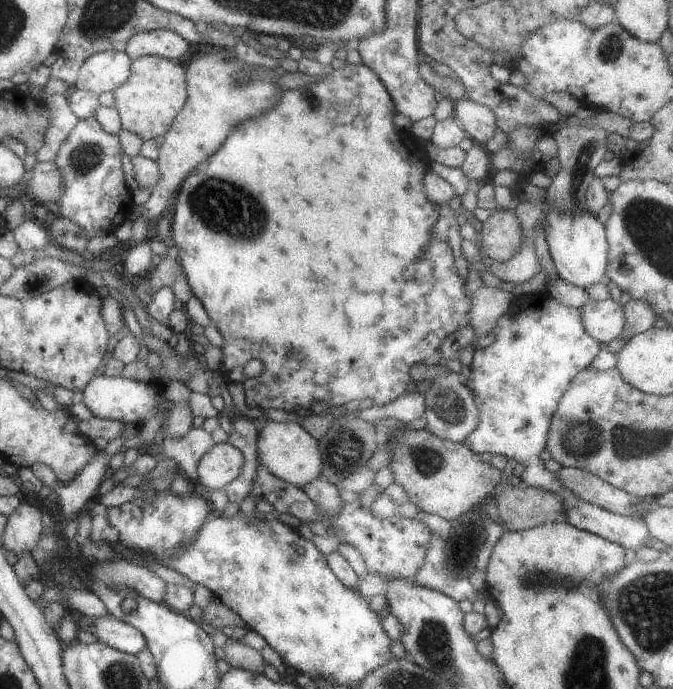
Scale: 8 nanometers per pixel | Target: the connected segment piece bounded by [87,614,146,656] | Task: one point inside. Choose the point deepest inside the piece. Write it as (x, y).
(116, 634)

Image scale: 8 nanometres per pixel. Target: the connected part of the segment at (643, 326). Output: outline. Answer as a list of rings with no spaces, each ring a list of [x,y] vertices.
[[[629,298],[622,310],[623,316],[625,316],[625,324],[619,332],[619,340],[629,340],[635,334],[645,332],[651,328],[657,318],[657,314],[651,310],[651,306],[643,300],[637,300],[637,298]]]

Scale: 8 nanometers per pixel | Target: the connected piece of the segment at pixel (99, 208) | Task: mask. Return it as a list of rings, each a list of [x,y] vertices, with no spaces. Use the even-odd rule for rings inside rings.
[[[92,117],[78,120],[52,161],[59,171],[62,188],[61,196],[55,200],[58,210],[51,218],[79,226],[87,240],[101,233],[119,233],[135,208],[121,170],[121,151],[117,135],[101,130]]]

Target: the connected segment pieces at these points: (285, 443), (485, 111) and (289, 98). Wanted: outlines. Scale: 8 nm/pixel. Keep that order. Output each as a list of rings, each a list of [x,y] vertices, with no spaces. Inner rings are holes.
[[[290,421],[267,422],[259,430],[255,446],[257,458],[267,468],[267,472],[293,488],[302,490],[307,482],[319,478],[321,474],[321,456],[316,441],[299,424]]]
[[[464,99],[453,102],[452,107],[452,116],[472,142],[476,141],[484,145],[493,136],[499,118],[494,116],[487,106]]]
[[[346,63],[303,88],[282,89],[273,108],[233,126],[223,138],[221,146],[187,174],[175,196],[170,230],[176,259],[192,296],[199,300],[203,311],[223,337],[219,372],[228,384],[240,382],[243,385],[248,408],[282,409],[293,414],[299,408],[309,409],[315,402],[331,407],[369,398],[376,406],[388,404],[407,391],[410,367],[417,363],[436,366],[440,360],[439,348],[443,338],[467,325],[469,292],[465,290],[465,281],[457,274],[454,254],[445,242],[429,238],[429,230],[439,216],[439,206],[425,198],[421,186],[429,166],[425,146],[413,138],[409,131],[393,129],[395,113],[395,106],[377,76],[364,65]],[[351,296],[353,300],[357,296],[357,302],[359,298],[361,302],[367,302],[363,308],[367,308],[369,314],[363,318],[357,316],[359,322],[351,322],[347,318],[347,304],[351,304]],[[253,359],[260,360],[263,369],[257,377],[245,378],[244,365]]]

